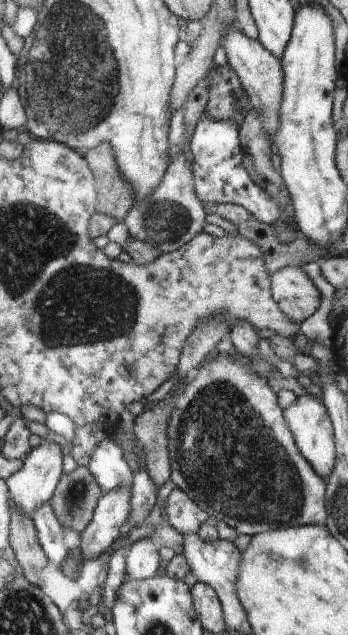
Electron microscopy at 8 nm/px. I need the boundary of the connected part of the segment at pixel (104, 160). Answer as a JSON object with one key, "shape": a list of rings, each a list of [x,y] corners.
{"shape":[[[100,143],[83,155],[95,179],[96,212],[122,223],[135,203],[132,185],[120,173],[110,143]]]}

